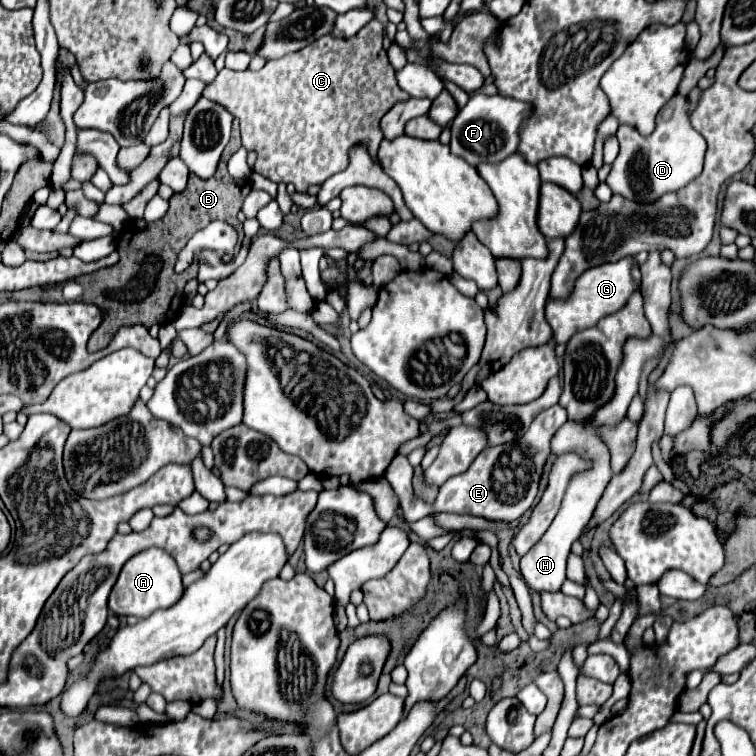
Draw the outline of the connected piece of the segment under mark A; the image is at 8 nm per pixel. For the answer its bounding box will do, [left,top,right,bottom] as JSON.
[108,547,182,619]

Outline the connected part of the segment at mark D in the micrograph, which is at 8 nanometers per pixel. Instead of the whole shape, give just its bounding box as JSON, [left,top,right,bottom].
[606,93,706,203]

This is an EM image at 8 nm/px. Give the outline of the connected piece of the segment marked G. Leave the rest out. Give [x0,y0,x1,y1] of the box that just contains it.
[544,257,638,343]

